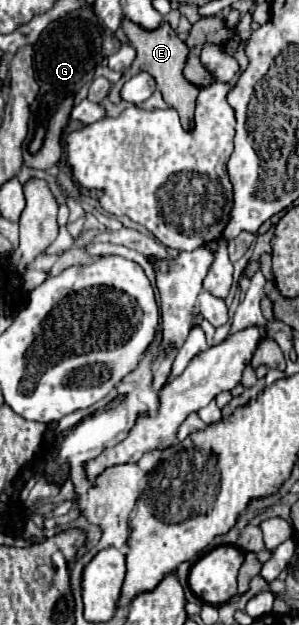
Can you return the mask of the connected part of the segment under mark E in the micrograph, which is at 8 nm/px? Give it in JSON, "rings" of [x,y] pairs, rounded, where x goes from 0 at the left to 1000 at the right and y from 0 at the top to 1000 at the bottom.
{"rings":[[[415,29],[408,32],[408,48],[421,51],[435,70],[462,83],[455,96],[441,102],[441,118],[475,115],[475,112],[508,118],[522,134],[528,134],[528,144],[548,154],[548,163],[602,182],[609,202],[635,205],[642,202],[642,186],[649,186],[649,163],[656,163],[656,154],[662,154],[669,144],[649,134],[635,134],[609,118],[609,112],[622,106],[622,96],[629,96],[629,74],[589,58],[589,51],[569,45],[562,35],[542,35],[528,48],[488,48],[468,38],[448,38],[441,32]]]}

